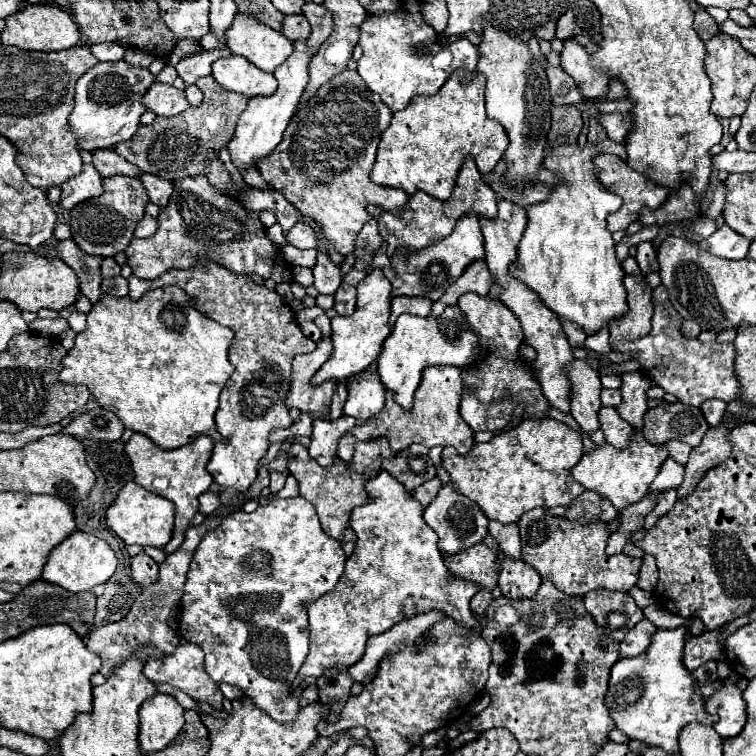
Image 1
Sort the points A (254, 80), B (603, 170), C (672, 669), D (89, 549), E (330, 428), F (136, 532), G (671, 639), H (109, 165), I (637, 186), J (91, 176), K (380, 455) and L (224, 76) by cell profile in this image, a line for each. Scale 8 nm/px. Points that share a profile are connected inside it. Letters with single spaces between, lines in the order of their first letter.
A L
B I
C G
D
E
F
H
J
K

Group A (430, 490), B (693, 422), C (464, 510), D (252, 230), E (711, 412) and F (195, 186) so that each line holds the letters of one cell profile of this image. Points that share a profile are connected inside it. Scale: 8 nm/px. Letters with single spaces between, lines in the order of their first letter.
A
B
C
D F
E

